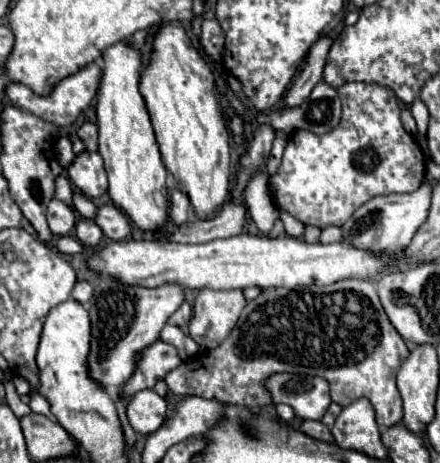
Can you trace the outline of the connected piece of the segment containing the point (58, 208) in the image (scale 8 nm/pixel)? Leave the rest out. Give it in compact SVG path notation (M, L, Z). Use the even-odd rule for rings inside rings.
M51 200L49 208L47 208L47 222L49 222L49 230L55 236L65 236L73 230L75 226L75 214L73 208L63 204L61 200Z

